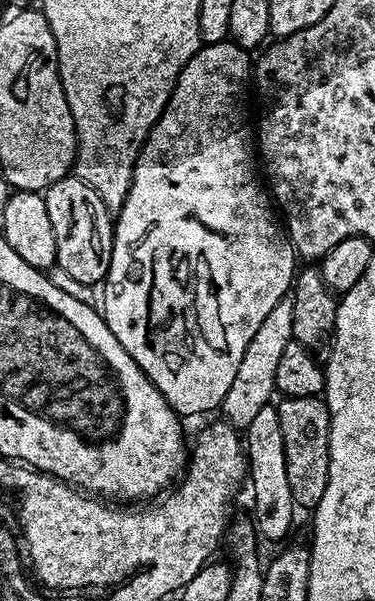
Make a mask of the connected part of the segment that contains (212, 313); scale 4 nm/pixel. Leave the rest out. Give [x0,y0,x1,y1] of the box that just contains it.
[101,40,297,416]

